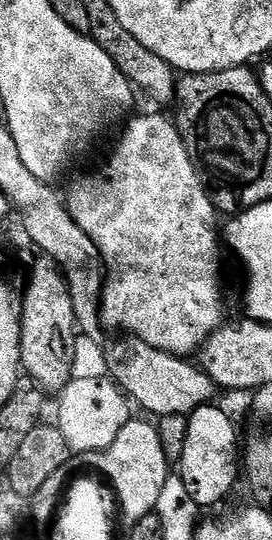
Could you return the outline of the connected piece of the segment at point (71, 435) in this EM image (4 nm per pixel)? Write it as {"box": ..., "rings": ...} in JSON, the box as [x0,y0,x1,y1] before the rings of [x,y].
{"box":[55,379,131,454],"rings":[[[73,379],[65,389],[60,390],[61,402],[57,405],[55,424],[63,431],[70,450],[74,454],[87,452],[100,454],[115,441],[119,431],[131,419],[130,402],[112,380]]]}

